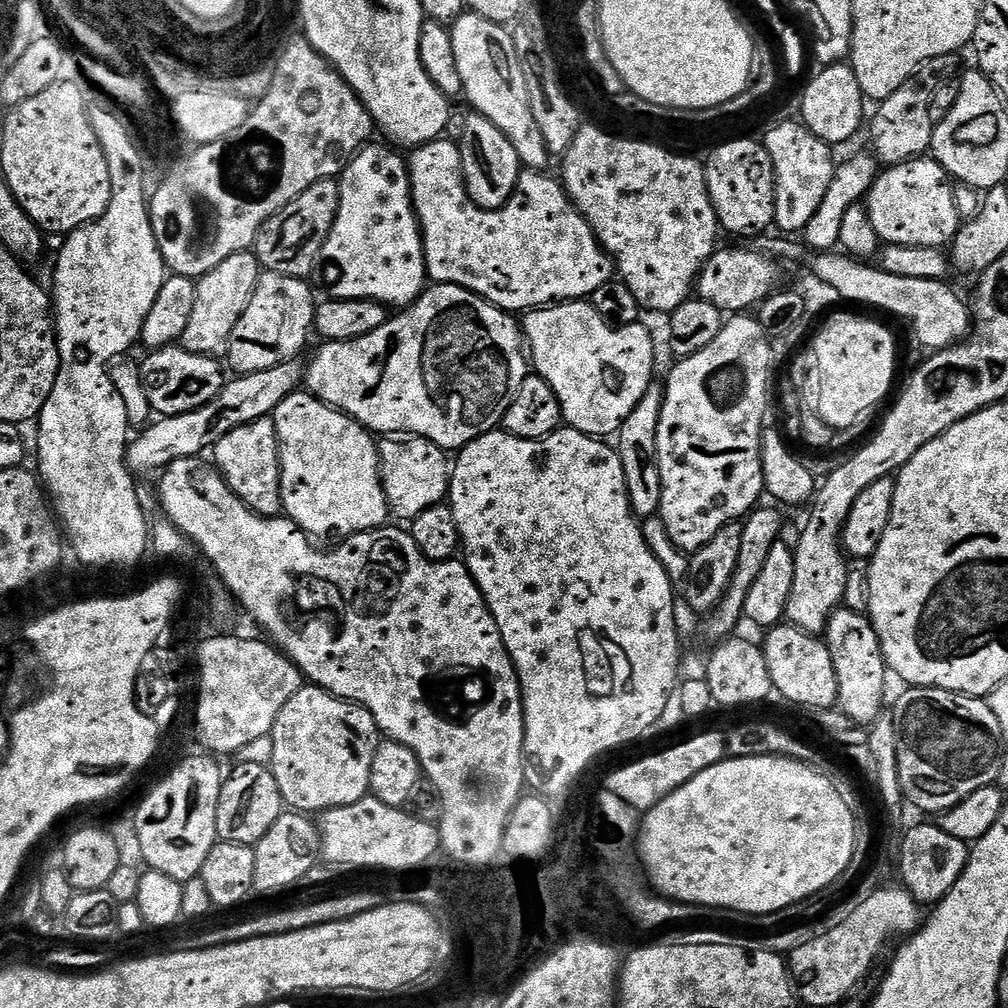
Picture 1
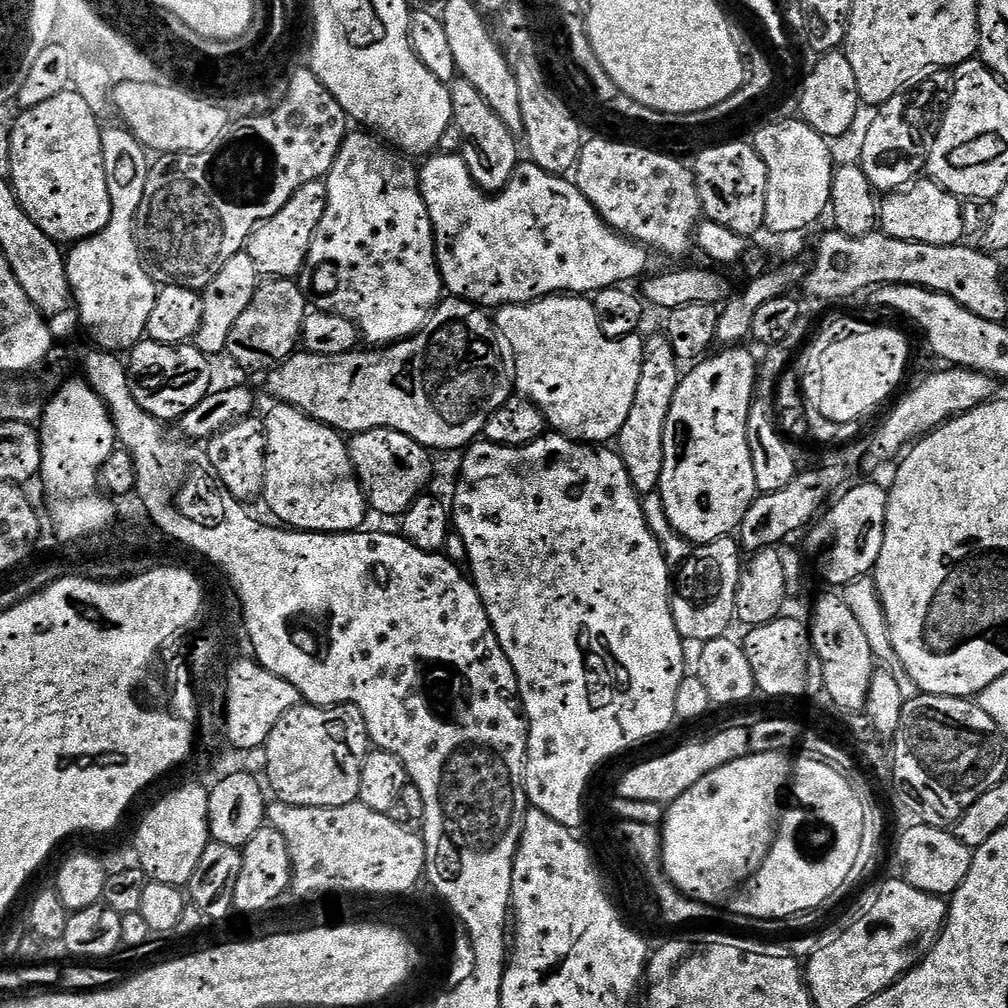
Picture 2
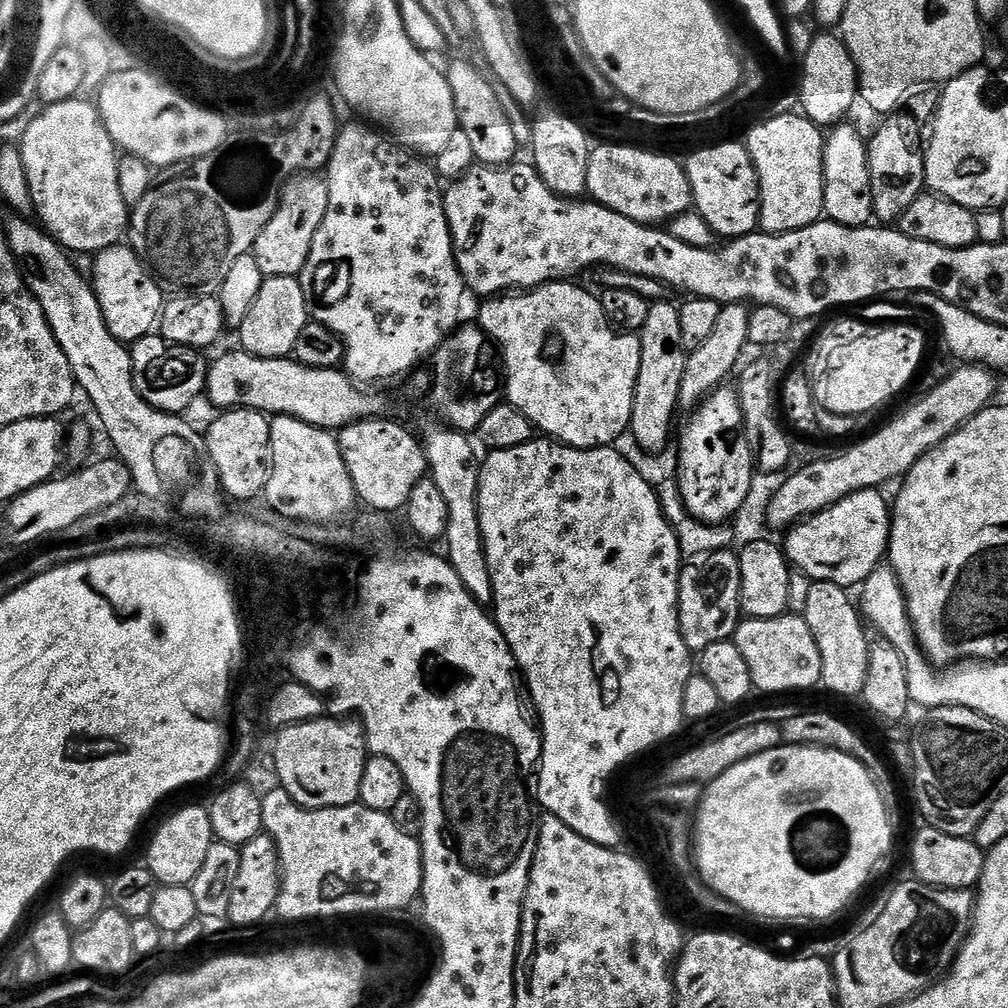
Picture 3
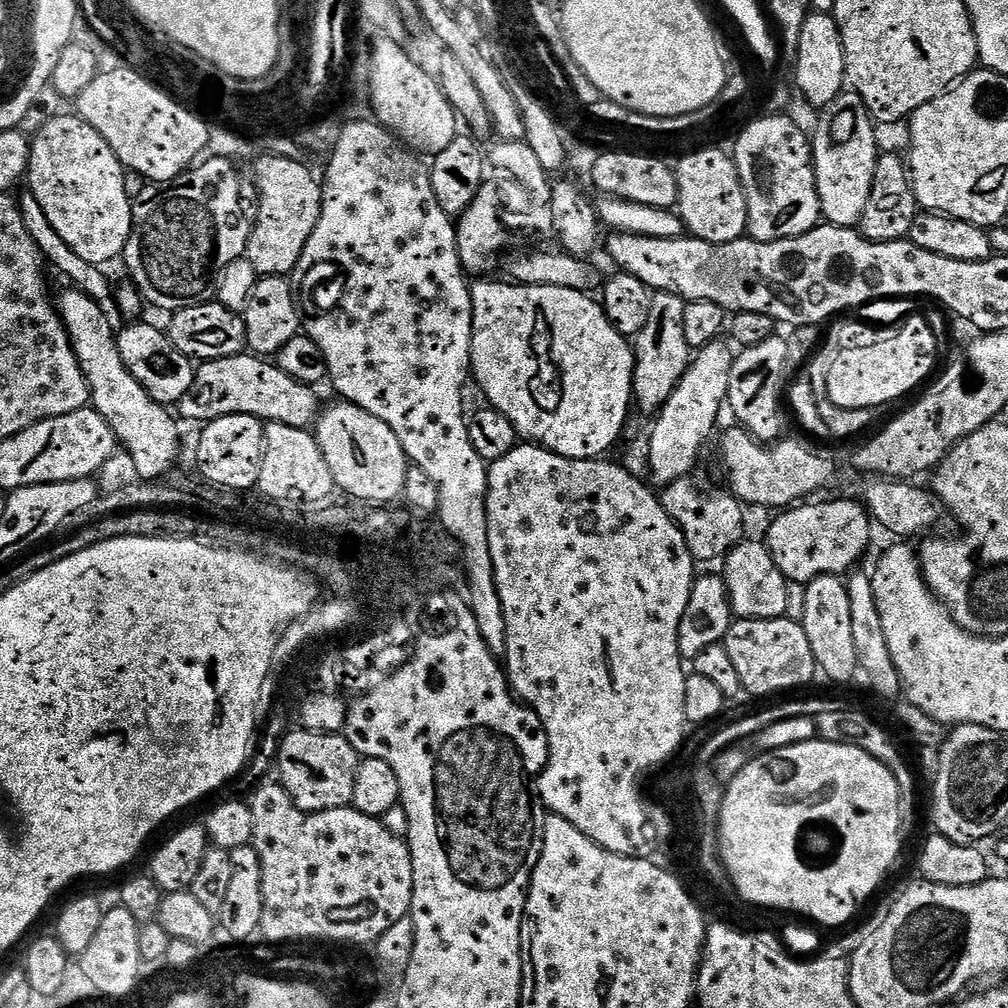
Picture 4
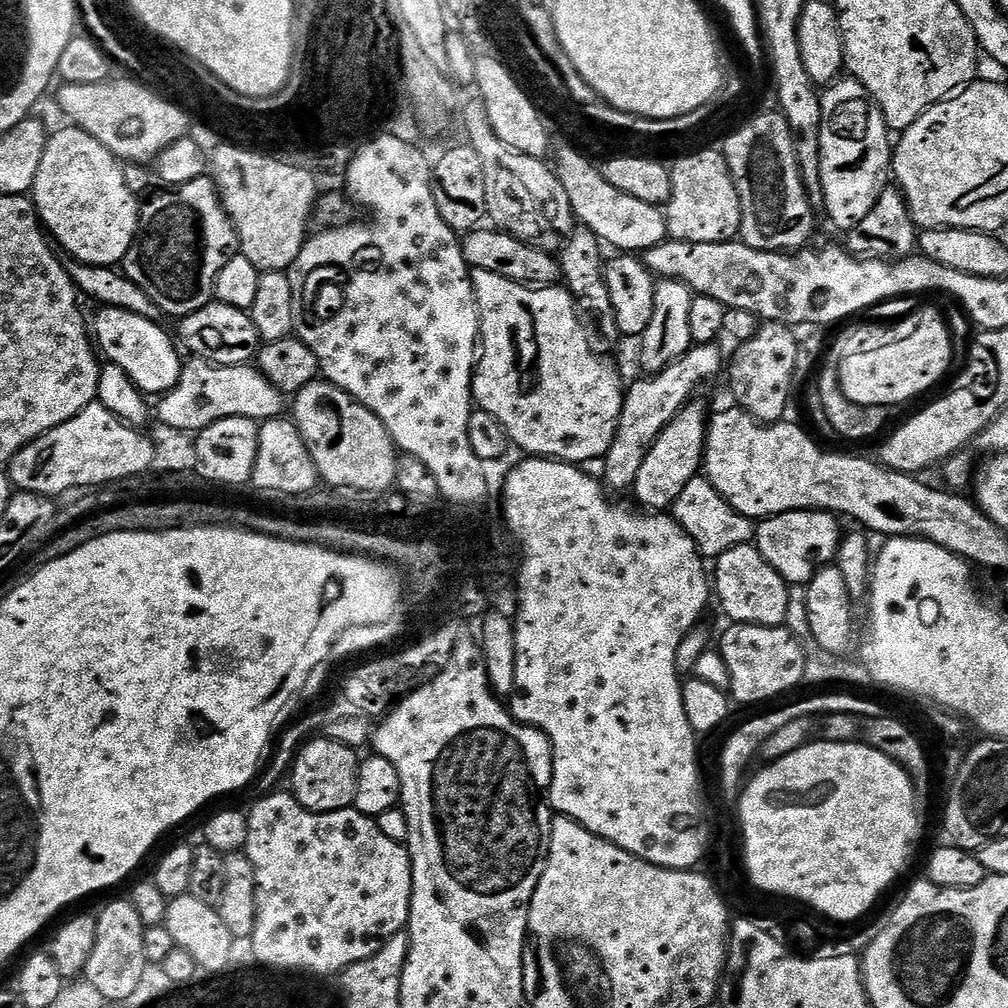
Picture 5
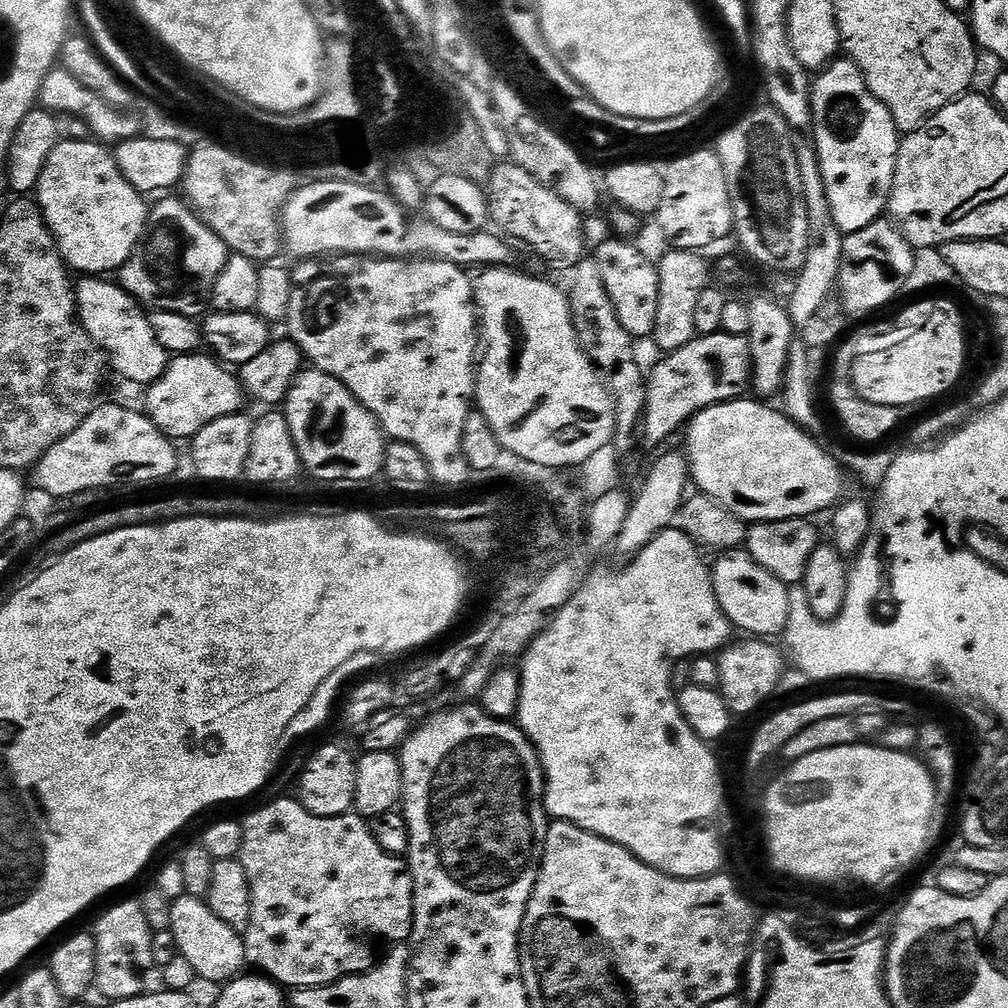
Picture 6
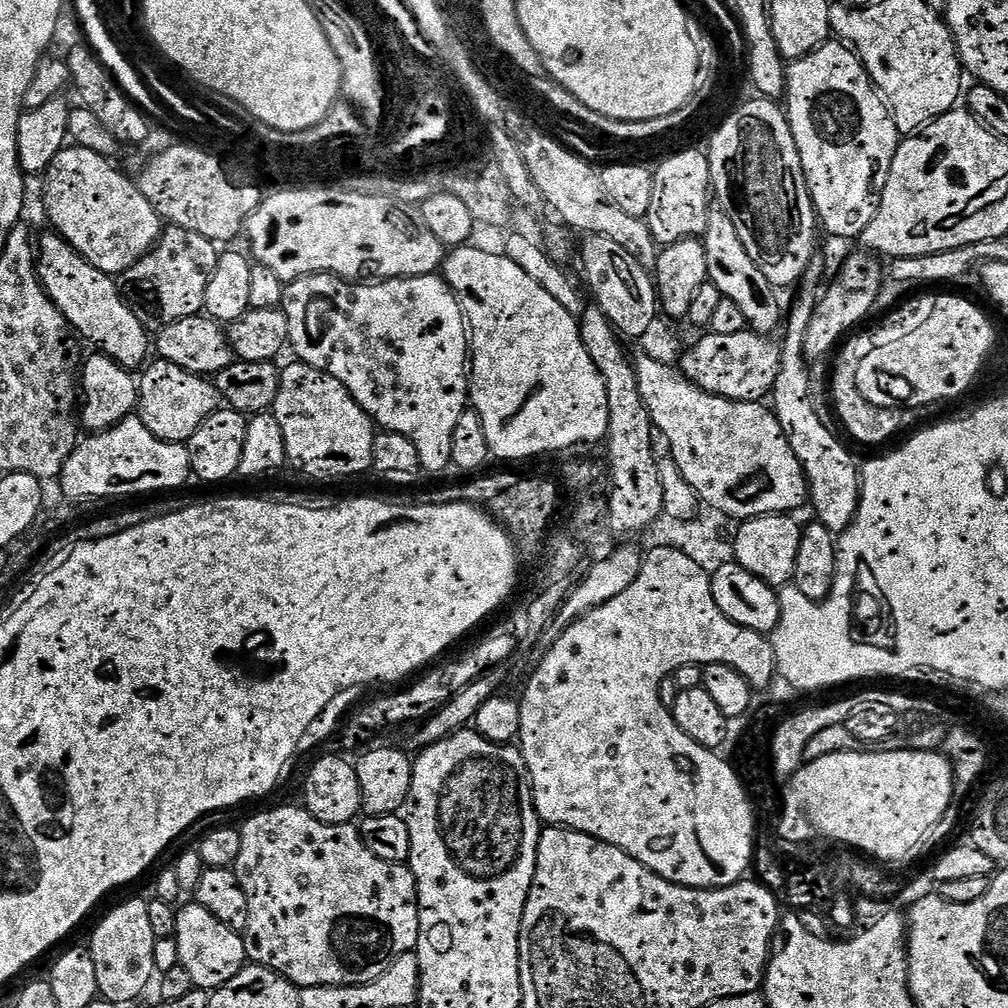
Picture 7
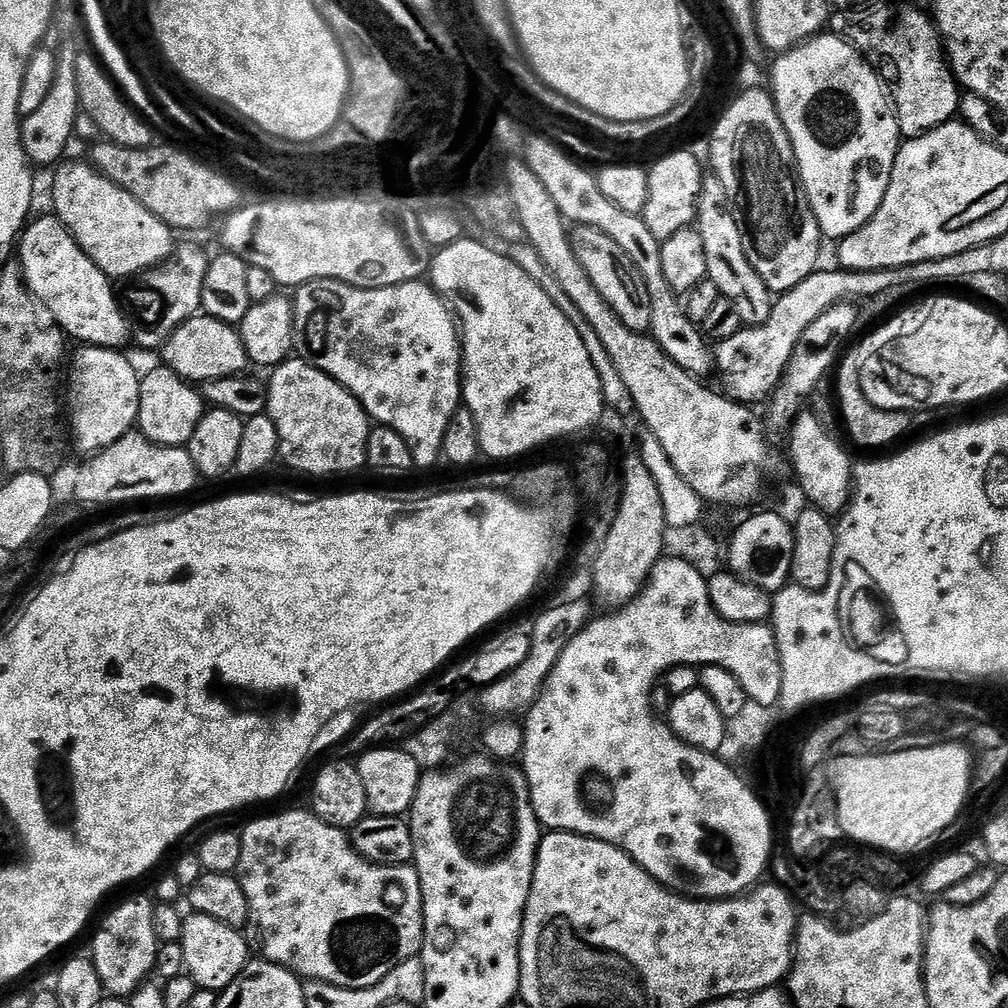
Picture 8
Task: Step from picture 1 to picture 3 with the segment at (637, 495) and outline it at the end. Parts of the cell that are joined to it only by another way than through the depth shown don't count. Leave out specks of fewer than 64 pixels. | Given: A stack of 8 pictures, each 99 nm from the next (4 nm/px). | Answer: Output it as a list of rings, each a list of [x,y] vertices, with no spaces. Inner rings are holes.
[[[653,303],[650,314],[646,314],[646,326],[642,326],[638,333],[640,365],[638,382],[634,386],[630,436],[636,439],[637,446],[644,452],[660,452],[667,446],[672,436],[672,419],[676,416],[676,408],[681,407],[682,374],[686,370],[688,352],[678,323],[679,307],[668,303]]]

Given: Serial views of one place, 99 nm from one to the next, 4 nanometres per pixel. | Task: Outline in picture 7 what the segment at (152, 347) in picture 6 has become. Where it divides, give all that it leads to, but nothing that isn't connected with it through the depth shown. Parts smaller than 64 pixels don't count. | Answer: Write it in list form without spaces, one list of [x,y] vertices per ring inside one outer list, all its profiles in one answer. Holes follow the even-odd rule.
[[[55,234],[39,237],[36,269],[40,272],[40,281],[52,301],[85,341],[88,339],[90,343],[97,344],[100,347],[97,349],[103,355],[129,370],[139,369],[149,359],[150,336],[148,340],[143,322],[120,297],[120,292],[116,289],[117,281],[113,277],[90,266],[90,262],[83,260],[61,236]]]

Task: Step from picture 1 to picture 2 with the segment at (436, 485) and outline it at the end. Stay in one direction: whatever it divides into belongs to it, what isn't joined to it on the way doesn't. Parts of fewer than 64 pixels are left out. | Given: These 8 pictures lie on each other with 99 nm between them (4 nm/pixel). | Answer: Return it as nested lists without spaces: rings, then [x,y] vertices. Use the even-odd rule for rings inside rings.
[[[375,428],[369,432],[355,433],[350,440],[350,451],[369,505],[384,516],[403,517],[408,507],[427,489],[424,487],[432,476],[429,449],[398,430]]]

